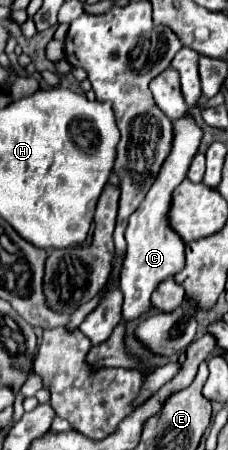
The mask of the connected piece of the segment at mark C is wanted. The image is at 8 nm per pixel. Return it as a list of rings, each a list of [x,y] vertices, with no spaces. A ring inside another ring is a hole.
[[[187,112],[183,118],[173,122],[173,150],[169,152],[165,164],[161,166],[161,172],[157,174],[157,180],[153,182],[149,194],[139,204],[139,208],[129,218],[129,226],[125,230],[127,240],[127,256],[121,270],[121,292],[125,294],[123,302],[123,318],[131,320],[141,316],[151,308],[151,292],[157,288],[159,282],[163,282],[169,276],[175,276],[185,266],[185,242],[173,228],[169,228],[169,204],[173,190],[185,180],[189,164],[193,156],[199,150],[203,138],[201,126],[193,120],[193,116]]]

